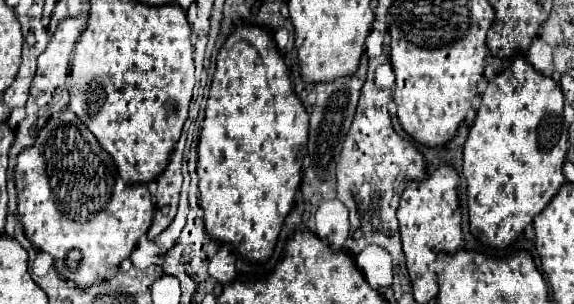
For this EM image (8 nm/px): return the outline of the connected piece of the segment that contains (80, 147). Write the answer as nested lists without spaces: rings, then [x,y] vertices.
[[[63,110],[57,118],[51,118],[37,134],[35,144],[21,150],[17,156],[17,214],[23,224],[25,236],[33,246],[53,256],[57,272],[65,280],[73,280],[79,288],[87,288],[95,282],[105,280],[109,266],[119,266],[133,248],[137,240],[149,230],[155,206],[147,184],[127,184],[117,172],[115,162],[101,148],[97,138],[89,128],[77,120],[71,110]]]

